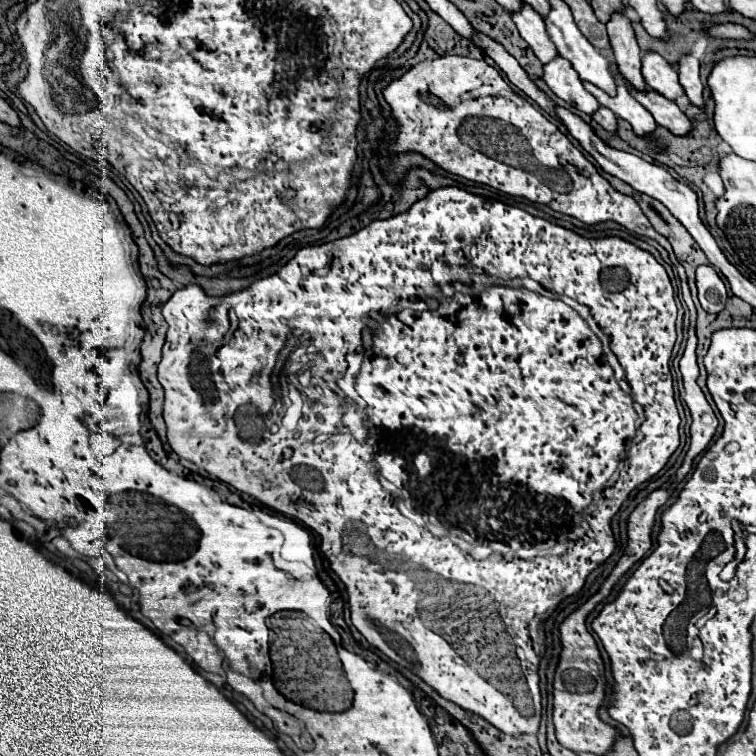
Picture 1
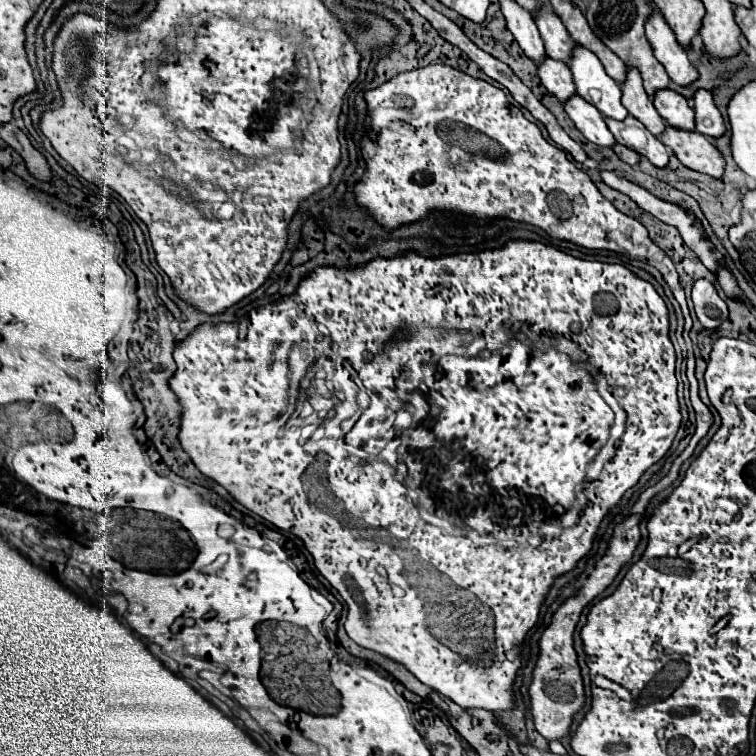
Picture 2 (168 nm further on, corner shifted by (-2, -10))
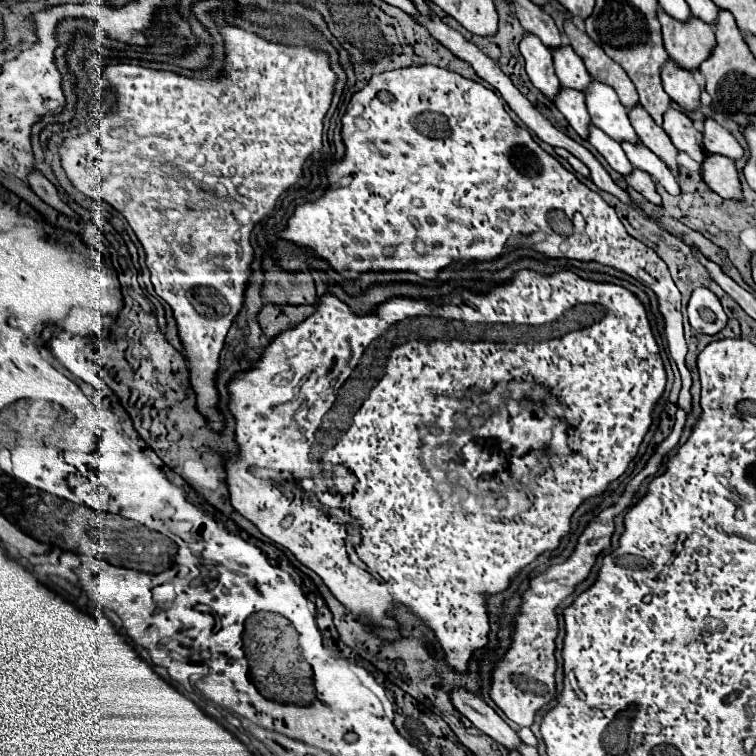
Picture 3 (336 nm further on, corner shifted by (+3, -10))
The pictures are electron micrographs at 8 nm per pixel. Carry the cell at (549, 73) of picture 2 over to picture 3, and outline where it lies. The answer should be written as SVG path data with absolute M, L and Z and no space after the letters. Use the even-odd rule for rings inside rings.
M560 87L560 91L556 93L556 101L554 105L558 107L558 111L568 119L568 123L574 127L574 131L586 139L588 135L588 111L584 107L584 95L576 89L568 89L568 87Z

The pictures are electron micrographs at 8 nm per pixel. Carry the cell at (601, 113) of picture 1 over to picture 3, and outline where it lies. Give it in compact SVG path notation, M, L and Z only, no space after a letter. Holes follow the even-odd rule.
M632 169L632 175L628 175L628 177L624 177L624 179L626 179L626 183L628 183L630 187L634 187L636 191L640 191L648 201L660 205L660 197L656 195L654 181L652 181L652 177L650 177L646 171Z

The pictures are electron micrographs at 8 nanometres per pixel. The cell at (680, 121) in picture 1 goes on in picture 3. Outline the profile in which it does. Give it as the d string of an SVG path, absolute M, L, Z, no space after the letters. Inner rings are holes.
M706 153L704 161L700 163L700 173L706 185L724 199L742 199L738 171L732 159L716 153Z

